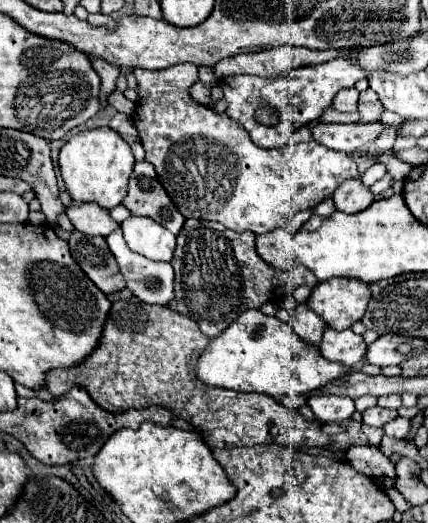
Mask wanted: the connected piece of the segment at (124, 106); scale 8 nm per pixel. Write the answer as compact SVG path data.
M113 91L109 97L107 97L107 101L109 101L109 105L113 105L119 113L125 113L125 115L133 115L133 111L135 111L135 105L131 103L131 101L127 101L125 97L123 97L123 93L119 93L119 91Z

